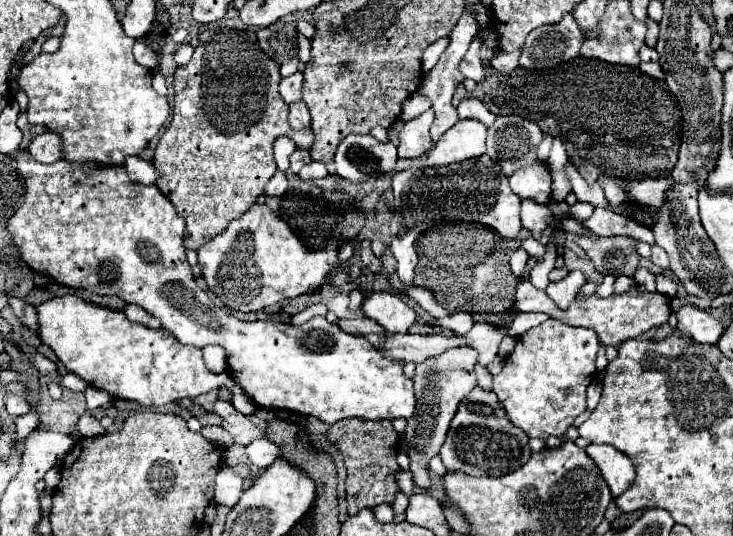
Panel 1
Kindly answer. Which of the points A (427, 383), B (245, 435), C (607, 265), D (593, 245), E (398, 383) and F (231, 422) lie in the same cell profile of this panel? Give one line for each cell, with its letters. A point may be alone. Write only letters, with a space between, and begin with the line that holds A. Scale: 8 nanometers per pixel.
A
B F
C D
E

